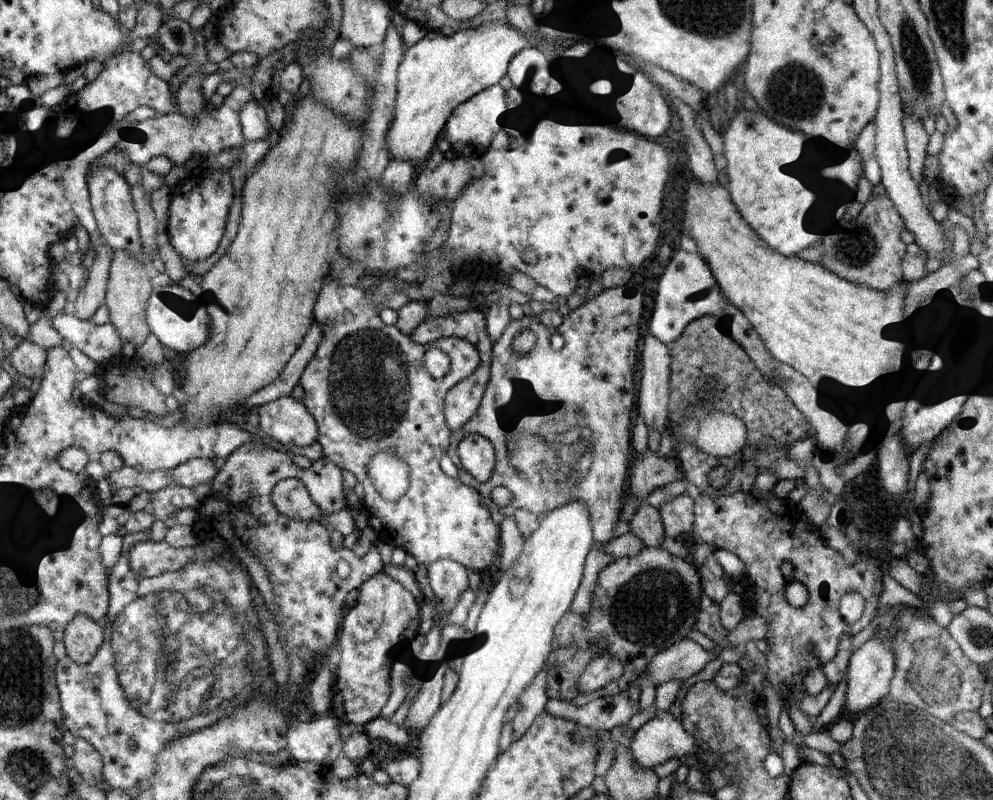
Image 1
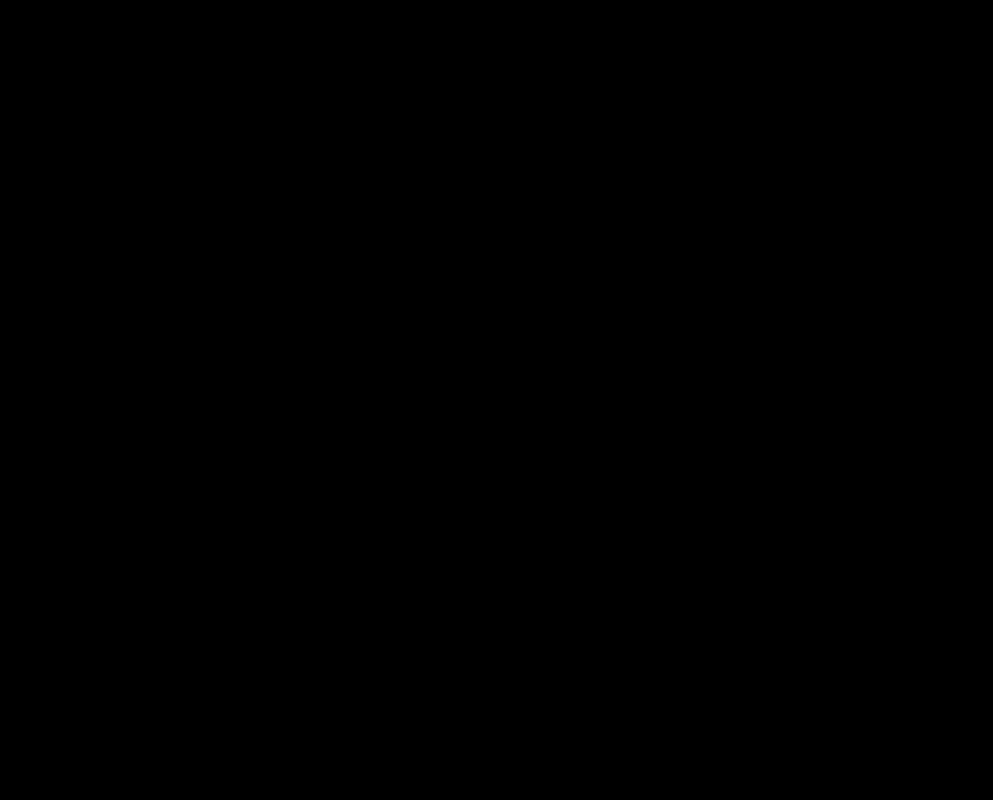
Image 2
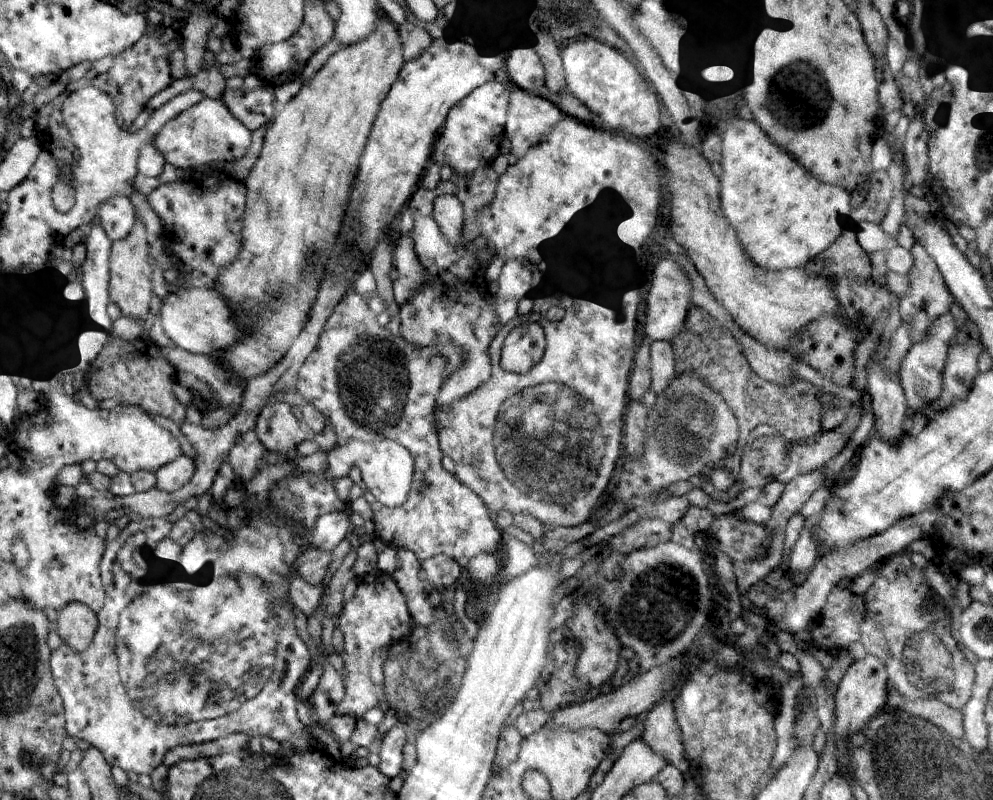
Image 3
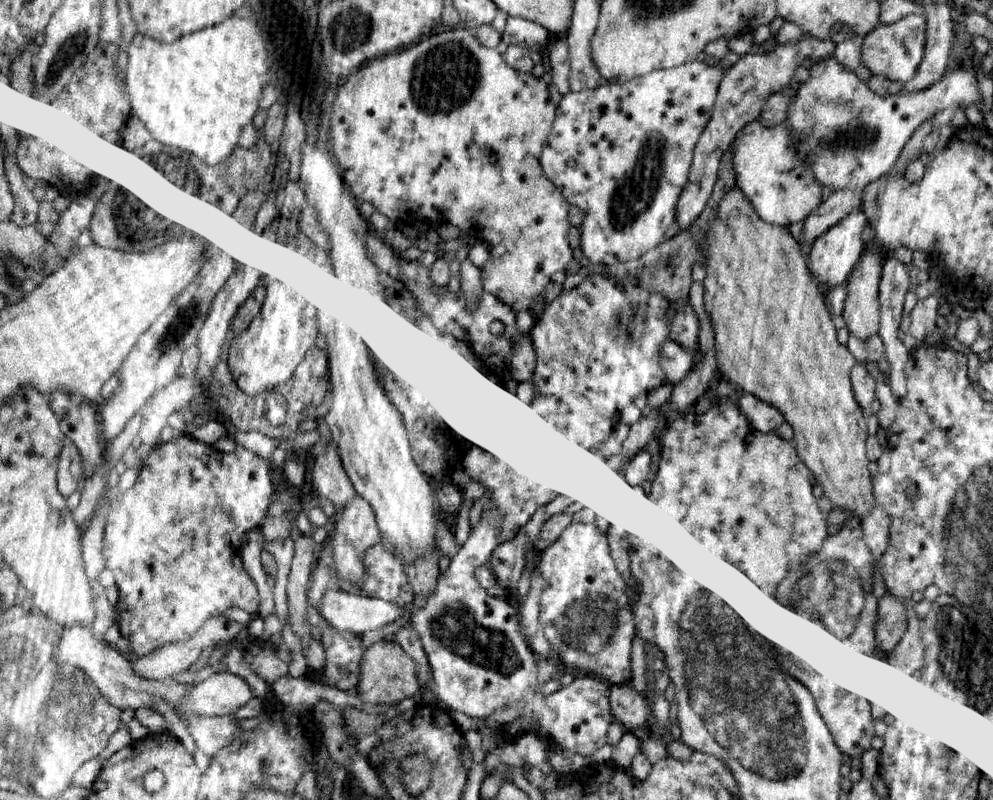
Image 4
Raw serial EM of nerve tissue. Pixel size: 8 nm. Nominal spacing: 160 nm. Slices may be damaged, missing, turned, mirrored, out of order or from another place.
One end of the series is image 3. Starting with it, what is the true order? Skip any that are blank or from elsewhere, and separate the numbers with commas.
3, 1, 4

